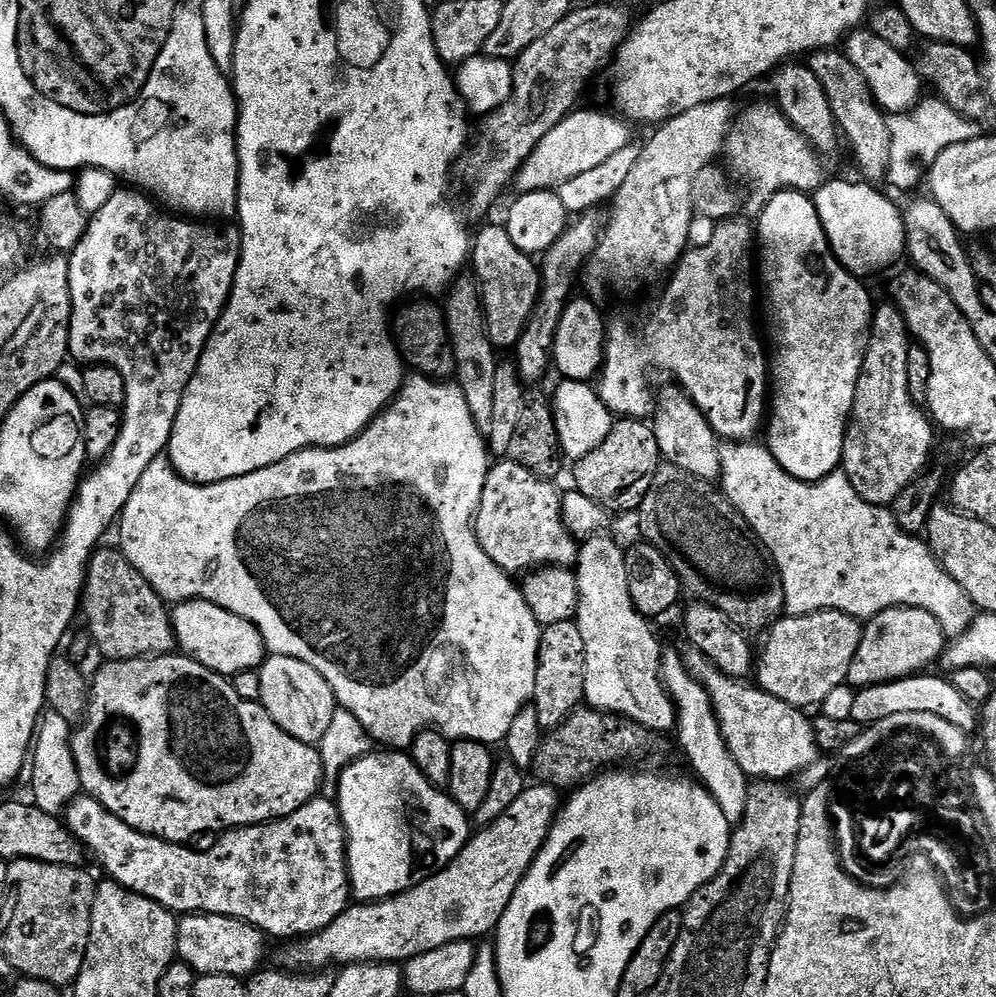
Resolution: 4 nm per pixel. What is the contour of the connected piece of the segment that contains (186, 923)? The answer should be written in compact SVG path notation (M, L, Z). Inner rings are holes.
M207 912L181 915L176 925L176 955L183 963L189 964L200 976L222 974L241 978L251 977L261 967L260 959L264 956L264 940L266 941L265 933L244 920L235 920L229 916L220 917L218 914L208 914Z

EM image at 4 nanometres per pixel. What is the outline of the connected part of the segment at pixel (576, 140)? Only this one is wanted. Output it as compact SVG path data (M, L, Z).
M572 112L560 125L554 127L546 138L542 138L542 142L538 143L528 161L520 167L514 181L514 188L517 188L515 191L523 194L556 190L560 185L570 182L570 178L578 178L578 174L587 174L588 171L602 166L608 158L614 158L614 154L618 154L630 144L627 128L629 125L623 119L620 120L615 120L612 116L603 116L600 112Z

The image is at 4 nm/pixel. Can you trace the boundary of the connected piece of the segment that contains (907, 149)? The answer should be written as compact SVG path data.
M940 98L923 99L914 110L893 115L889 119L891 126L890 166L888 180L896 188L916 188L925 183L931 173L934 162L942 150L958 142L977 139L978 132L968 118L955 112L950 105Z

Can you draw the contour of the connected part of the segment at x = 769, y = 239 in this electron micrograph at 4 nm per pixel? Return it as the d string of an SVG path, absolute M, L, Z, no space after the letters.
M783 190L772 197L761 209L758 215L758 260L764 263L764 288L768 291L768 312L772 315L772 344L776 347L776 353L770 356L770 415L766 420L766 432L768 428L768 440L766 447L772 451L772 456L782 466L786 474L790 474L798 482L815 482L824 480L831 472L841 467L844 459L844 439L848 433L848 426L852 419L852 407L856 397L856 387L861 376L864 375L864 355L868 353L868 338L874 315L874 303L868 297L868 292L863 288L861 281L847 272L836 261L832 247L828 244L826 230L818 218L816 201L811 195Z

